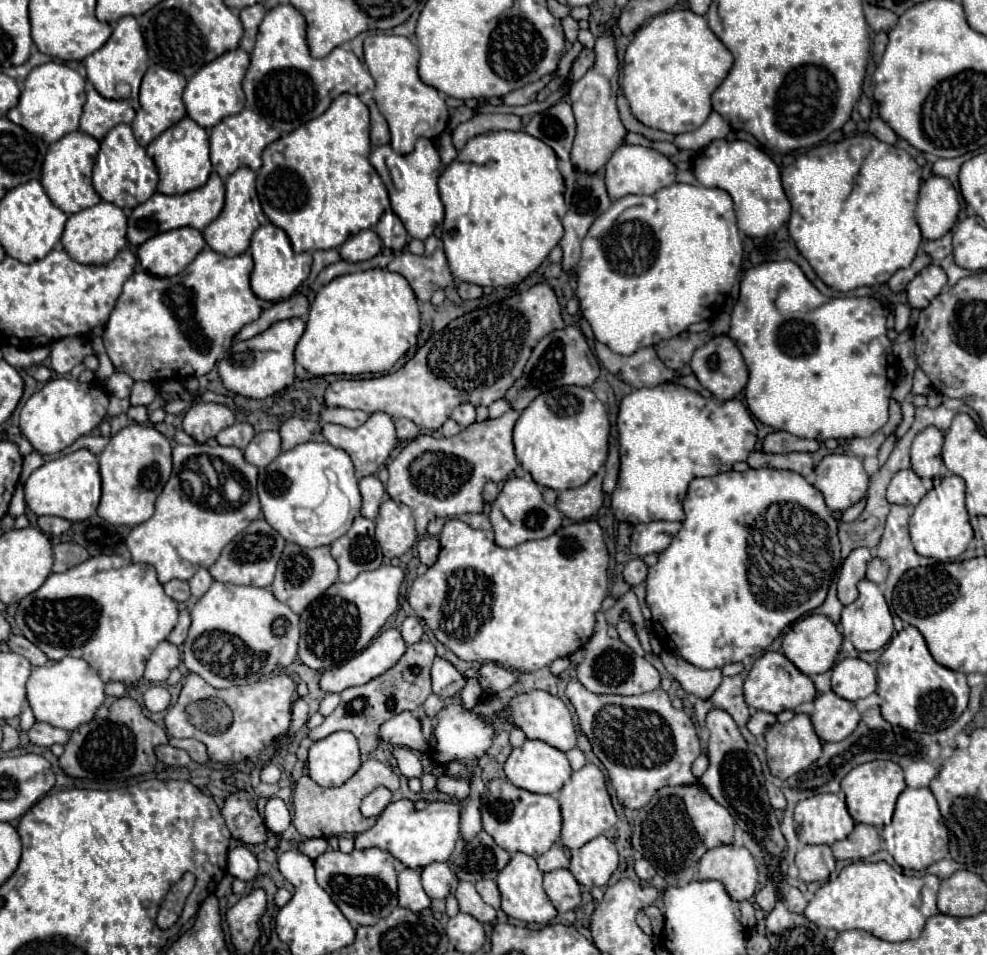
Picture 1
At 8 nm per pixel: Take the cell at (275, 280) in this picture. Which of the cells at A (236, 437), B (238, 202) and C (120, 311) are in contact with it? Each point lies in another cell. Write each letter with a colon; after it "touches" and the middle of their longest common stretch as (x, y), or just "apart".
A: apart
B: touches (255, 231)
C: touches (250, 276)

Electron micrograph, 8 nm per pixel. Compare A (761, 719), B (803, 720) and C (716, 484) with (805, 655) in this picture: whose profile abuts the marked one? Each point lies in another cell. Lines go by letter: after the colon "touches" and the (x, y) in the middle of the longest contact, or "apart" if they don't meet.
A: apart
B: apart
C: touches (800, 618)

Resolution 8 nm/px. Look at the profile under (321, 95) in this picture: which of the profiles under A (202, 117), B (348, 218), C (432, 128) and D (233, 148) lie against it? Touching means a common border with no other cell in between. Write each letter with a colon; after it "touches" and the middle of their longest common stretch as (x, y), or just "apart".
A: touches (242, 80)
B: touches (323, 111)
C: touches (370, 74)
D: touches (264, 119)

